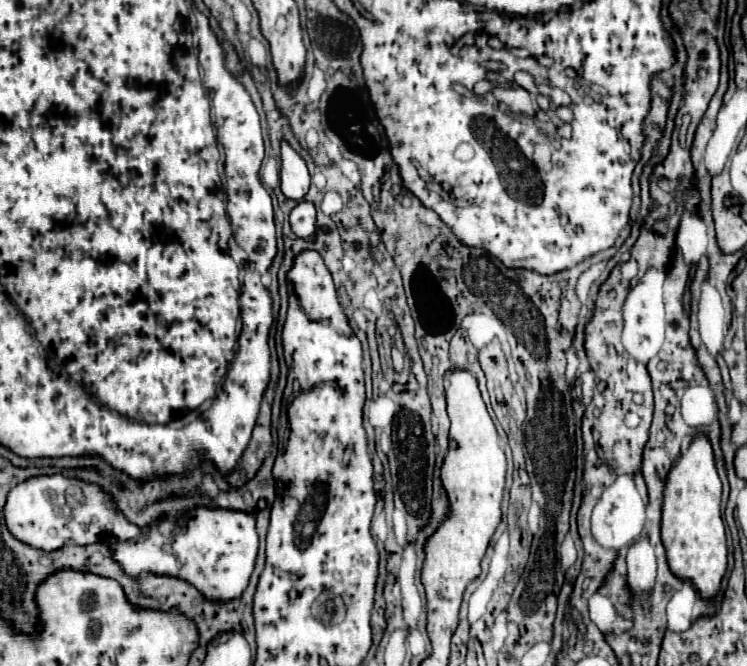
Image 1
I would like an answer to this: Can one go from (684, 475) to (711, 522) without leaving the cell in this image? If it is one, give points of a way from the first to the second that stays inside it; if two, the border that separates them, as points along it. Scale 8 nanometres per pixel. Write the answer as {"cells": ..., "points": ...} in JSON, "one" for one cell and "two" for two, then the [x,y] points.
{"cells":"one","points":[[699,498]]}

